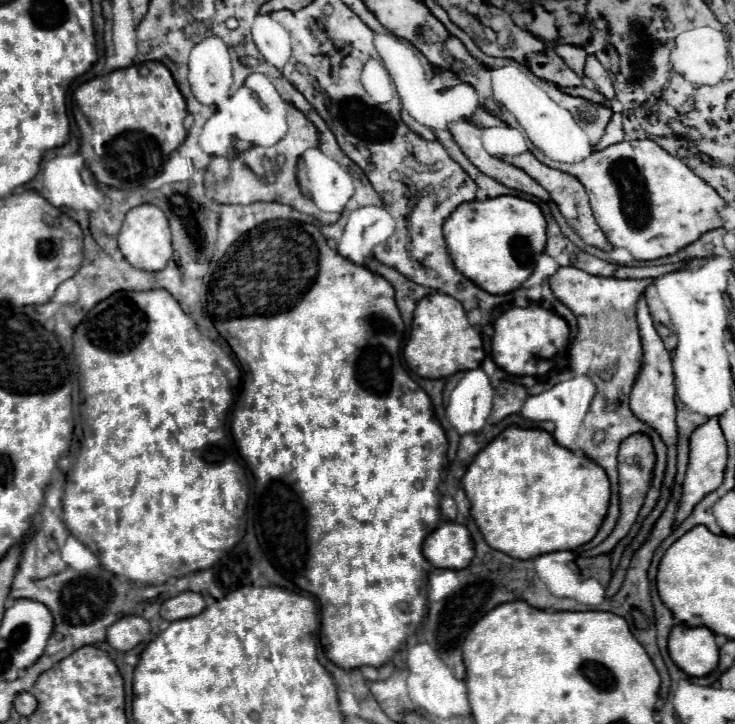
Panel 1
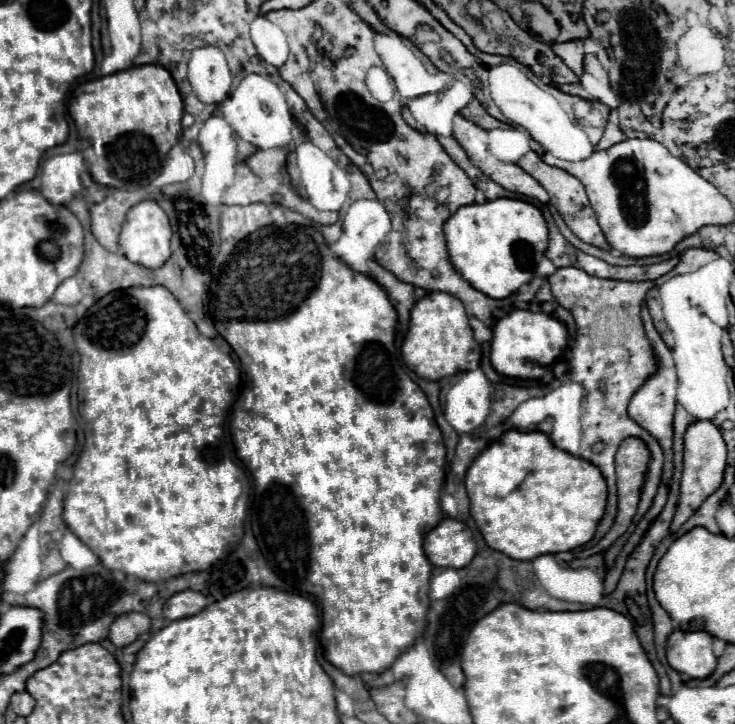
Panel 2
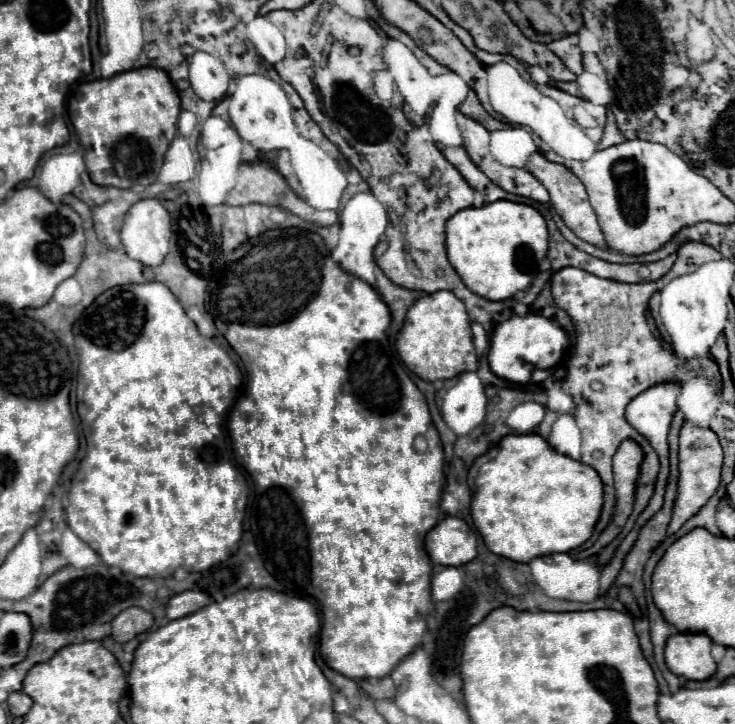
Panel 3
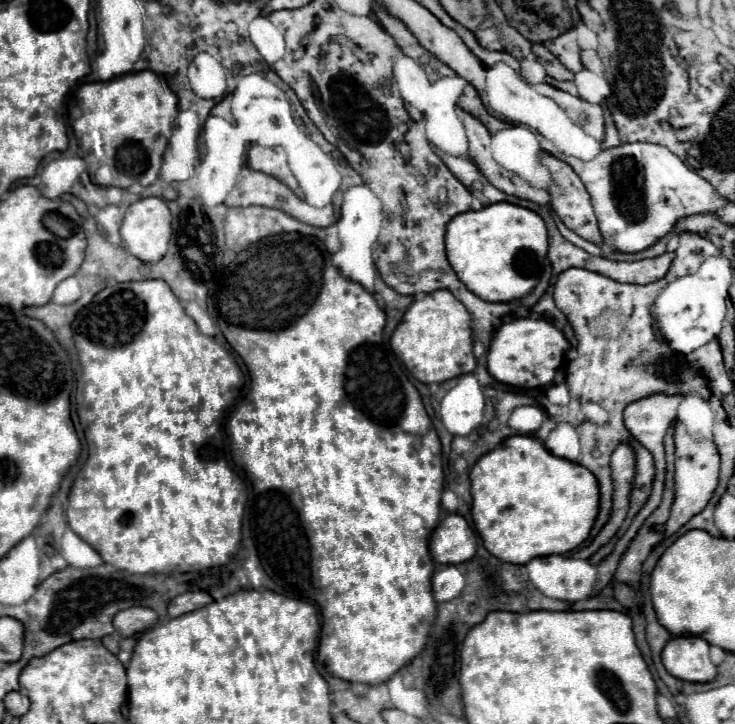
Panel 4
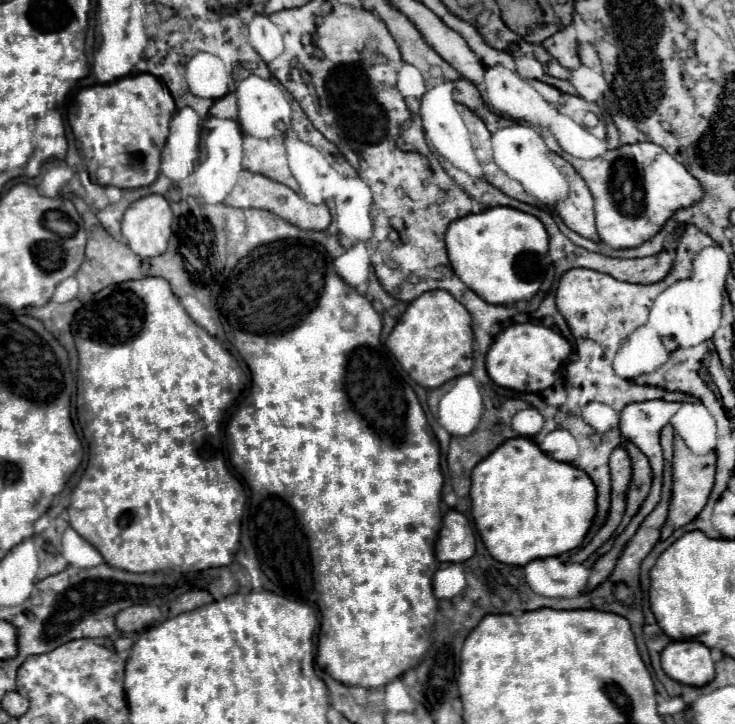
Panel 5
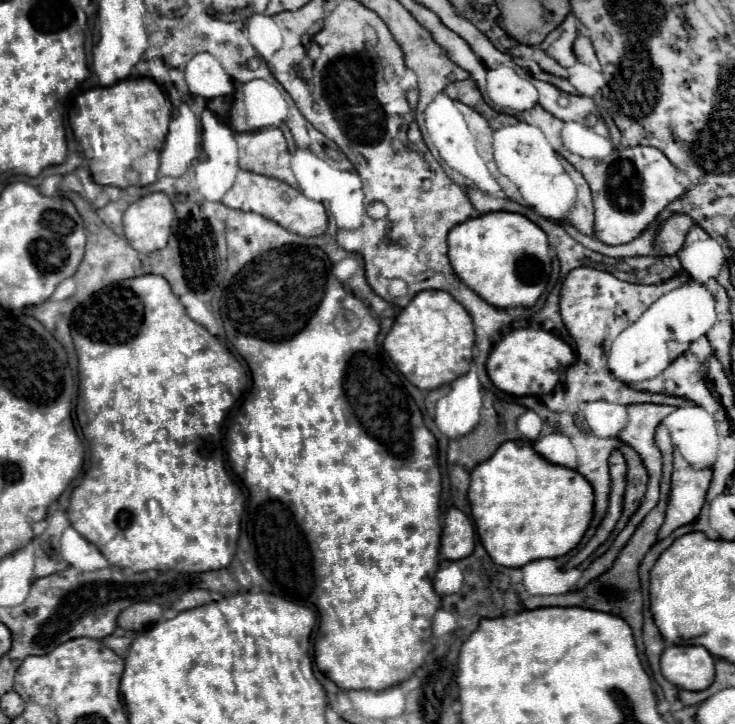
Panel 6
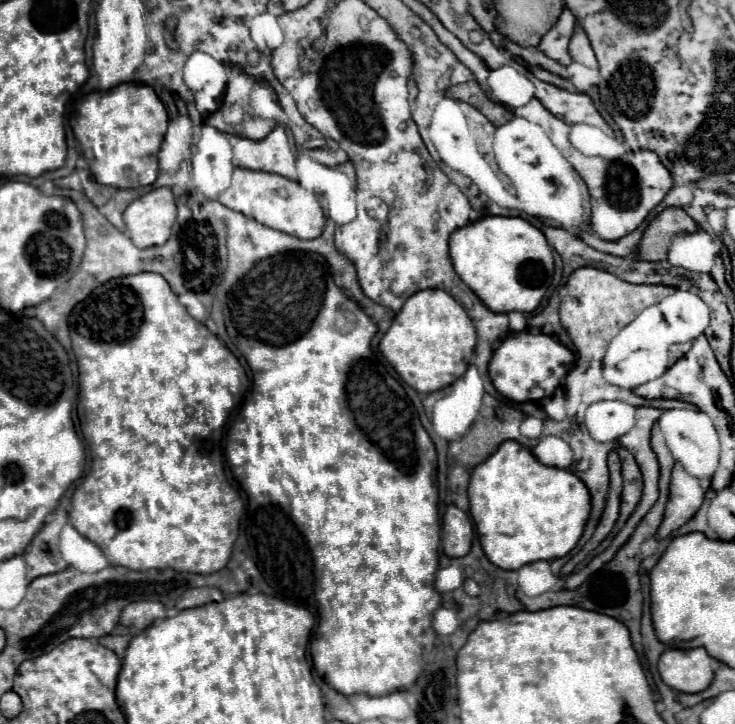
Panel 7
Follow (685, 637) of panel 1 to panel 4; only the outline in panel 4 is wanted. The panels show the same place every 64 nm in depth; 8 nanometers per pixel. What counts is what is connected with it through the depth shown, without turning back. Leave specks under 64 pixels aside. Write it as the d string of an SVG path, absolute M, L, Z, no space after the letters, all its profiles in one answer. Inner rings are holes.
M700 636L672 638L662 650L662 664L674 678L686 682L710 682L716 678L716 666L708 654L710 644Z

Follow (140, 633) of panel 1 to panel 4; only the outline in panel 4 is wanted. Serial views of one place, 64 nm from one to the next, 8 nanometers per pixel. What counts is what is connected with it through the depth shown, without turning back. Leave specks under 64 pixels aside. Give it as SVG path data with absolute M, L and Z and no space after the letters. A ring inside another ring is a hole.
M132 606L114 616L114 628L122 638L134 636L150 628L158 620L158 614L146 606Z

